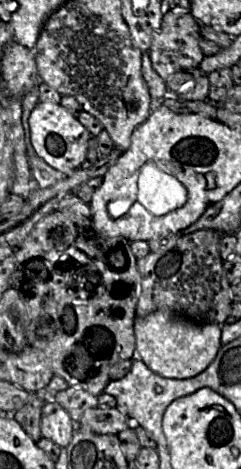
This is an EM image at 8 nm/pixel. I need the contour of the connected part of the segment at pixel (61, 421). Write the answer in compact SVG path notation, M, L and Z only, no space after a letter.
M52 398L47 399L41 412L41 434L44 438L66 448L75 431L75 424L62 406Z

